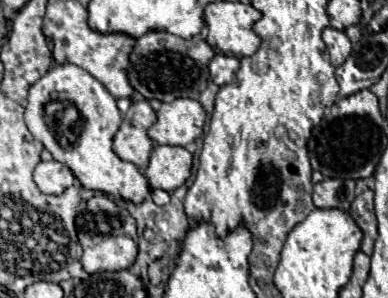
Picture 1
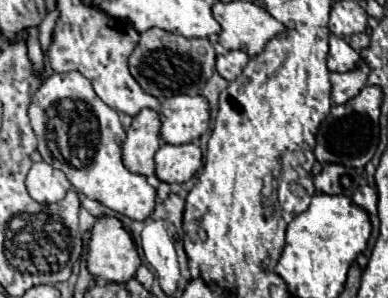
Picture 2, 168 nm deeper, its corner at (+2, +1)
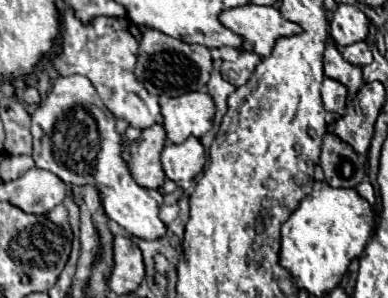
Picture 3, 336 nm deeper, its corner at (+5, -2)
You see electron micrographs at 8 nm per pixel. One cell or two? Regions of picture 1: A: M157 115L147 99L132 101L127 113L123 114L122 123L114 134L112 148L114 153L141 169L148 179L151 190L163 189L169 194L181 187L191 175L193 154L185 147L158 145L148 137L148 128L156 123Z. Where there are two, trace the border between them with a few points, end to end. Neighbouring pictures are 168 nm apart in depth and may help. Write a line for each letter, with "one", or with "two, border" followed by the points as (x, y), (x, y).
A: two, border (155, 144), (149, 154), (147, 165), (141, 170)

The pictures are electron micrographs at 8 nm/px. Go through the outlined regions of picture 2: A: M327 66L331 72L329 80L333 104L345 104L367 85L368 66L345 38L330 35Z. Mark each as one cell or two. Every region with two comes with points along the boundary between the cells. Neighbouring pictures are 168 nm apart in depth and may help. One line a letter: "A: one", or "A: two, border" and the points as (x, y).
A: two, border (362, 62), (349, 71), (331, 72)

